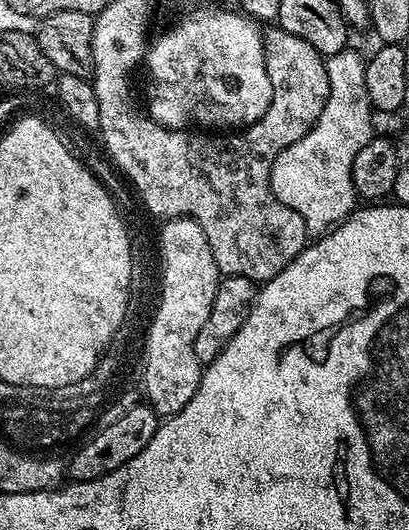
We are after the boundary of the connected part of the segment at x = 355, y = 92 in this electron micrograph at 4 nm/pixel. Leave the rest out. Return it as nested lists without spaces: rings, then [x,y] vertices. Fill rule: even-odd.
[[[347,47],[327,56],[325,63],[327,81],[330,82],[326,105],[310,133],[278,153],[270,173],[274,197],[302,217],[312,237],[331,232],[333,227],[352,214],[358,203],[352,180],[354,157],[358,157],[360,150],[374,138],[374,108],[366,93],[365,56],[360,55],[354,47]]]

